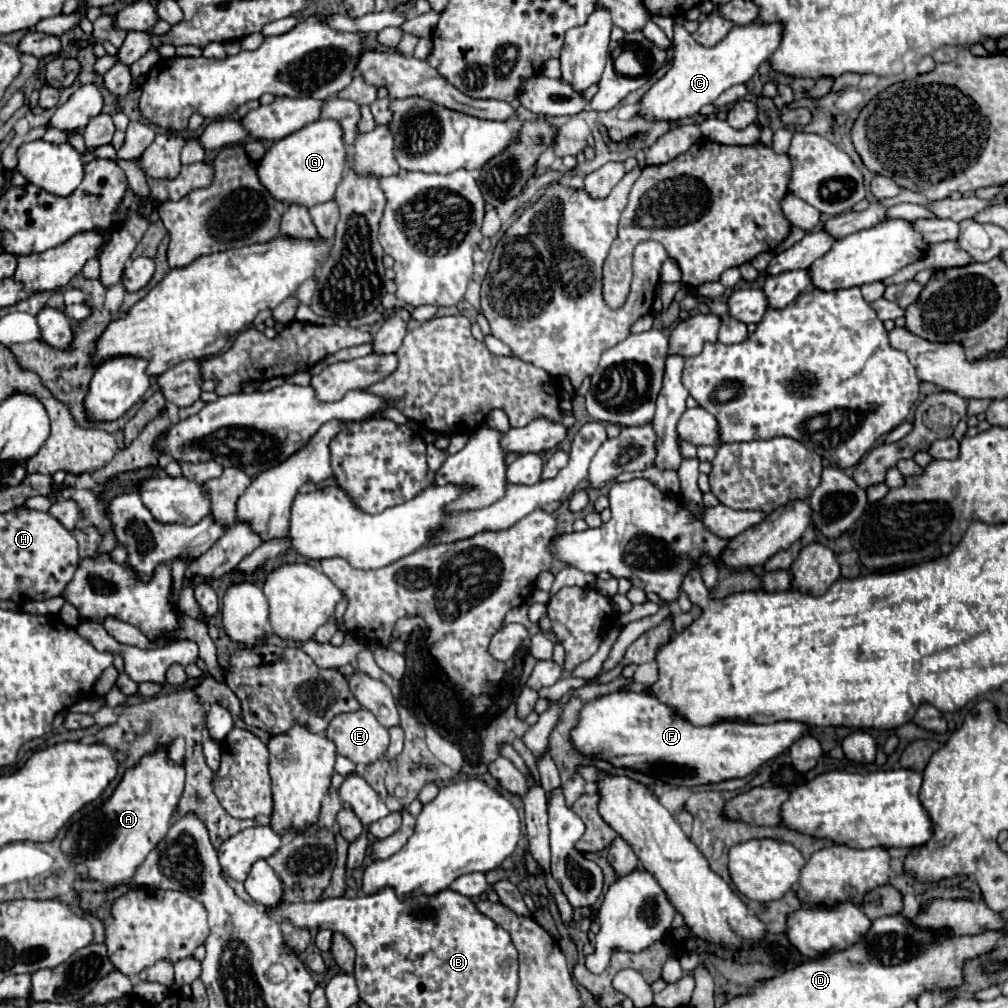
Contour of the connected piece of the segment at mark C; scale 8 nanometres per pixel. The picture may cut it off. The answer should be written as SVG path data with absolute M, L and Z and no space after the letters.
M674 18L674 44L676 44L676 48L674 48L672 68L666 72L664 78L660 78L646 92L646 96L642 98L640 114L644 118L650 118L650 120L682 120L682 118L694 116L696 112L700 112L700 108L704 104L712 104L730 86L748 82L758 72L760 64L768 62L770 56L778 50L782 36L784 36L784 24L782 22L750 22L748 26L734 26L724 40L720 40L716 46L706 48L692 38L692 34L678 22L678 18Z

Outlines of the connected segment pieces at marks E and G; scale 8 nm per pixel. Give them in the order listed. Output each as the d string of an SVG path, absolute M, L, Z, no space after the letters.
M356 710L338 714L326 730L326 736L336 744L338 754L346 756L358 766L376 762L390 744L388 730L376 720L370 710Z
M318 120L278 140L260 160L260 182L276 200L286 204L302 204L310 208L314 204L334 200L336 186L342 182L348 158L342 134L340 122Z

